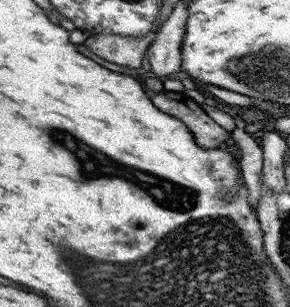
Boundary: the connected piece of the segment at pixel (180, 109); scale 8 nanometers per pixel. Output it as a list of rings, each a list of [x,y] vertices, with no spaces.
[[[166,91],[152,97],[152,103],[168,113],[184,121],[184,125],[194,135],[194,141],[202,149],[218,149],[230,139],[228,130],[220,127],[192,98],[183,92]]]

